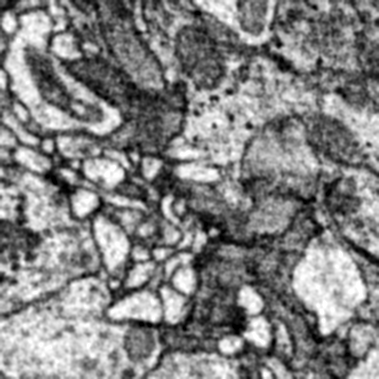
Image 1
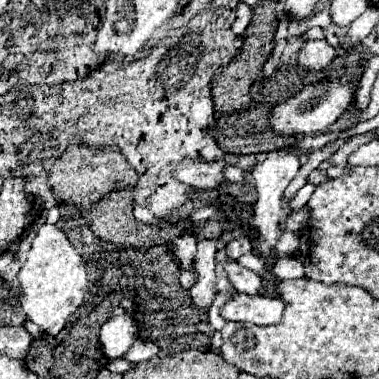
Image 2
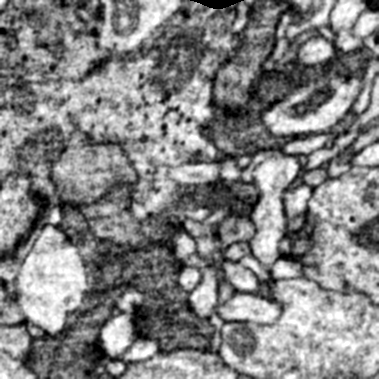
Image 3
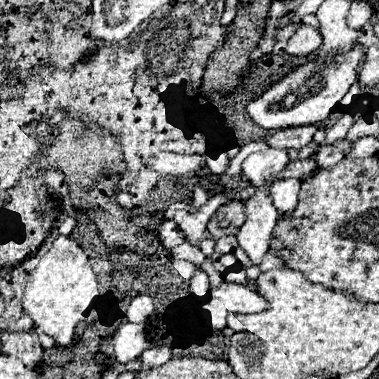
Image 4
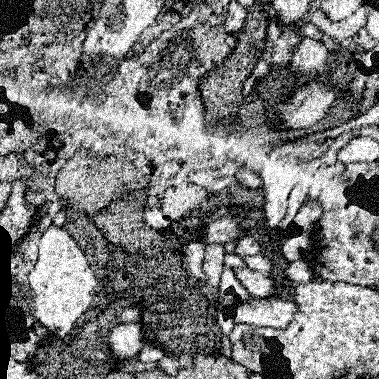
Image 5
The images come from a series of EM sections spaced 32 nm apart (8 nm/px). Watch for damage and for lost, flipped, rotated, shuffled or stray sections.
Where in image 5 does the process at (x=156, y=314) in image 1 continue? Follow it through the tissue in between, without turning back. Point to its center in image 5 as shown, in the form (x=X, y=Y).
(x=270, y=313)

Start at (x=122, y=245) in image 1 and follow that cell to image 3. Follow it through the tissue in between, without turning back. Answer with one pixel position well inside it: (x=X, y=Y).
(x=275, y=175)

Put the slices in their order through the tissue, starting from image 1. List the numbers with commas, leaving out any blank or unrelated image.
1, 4, 3, 2, 5

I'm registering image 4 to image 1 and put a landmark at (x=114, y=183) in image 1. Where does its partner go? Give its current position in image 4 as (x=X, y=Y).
(x=253, y=175)

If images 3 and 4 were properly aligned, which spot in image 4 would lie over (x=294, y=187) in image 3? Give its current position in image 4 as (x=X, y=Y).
(x=283, y=179)

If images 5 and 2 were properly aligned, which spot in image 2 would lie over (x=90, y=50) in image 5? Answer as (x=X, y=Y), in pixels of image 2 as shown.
(x=98, y=53)

